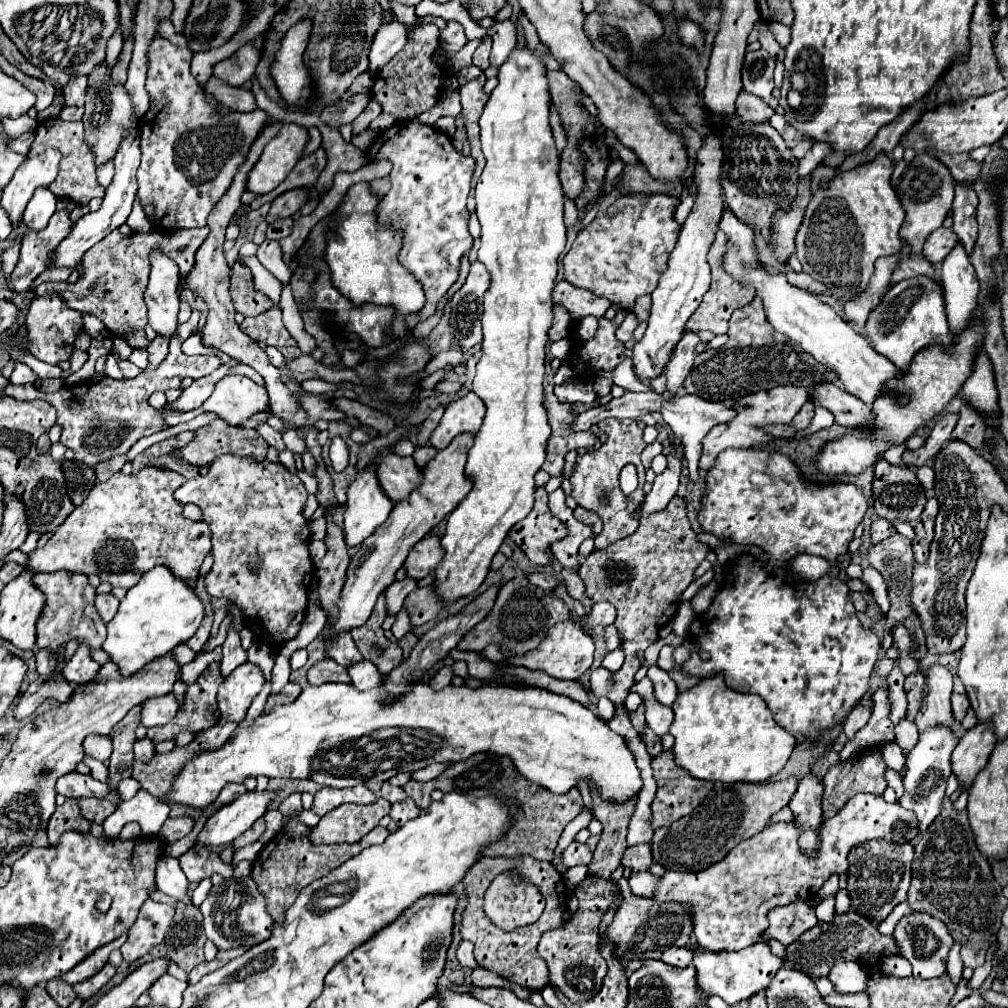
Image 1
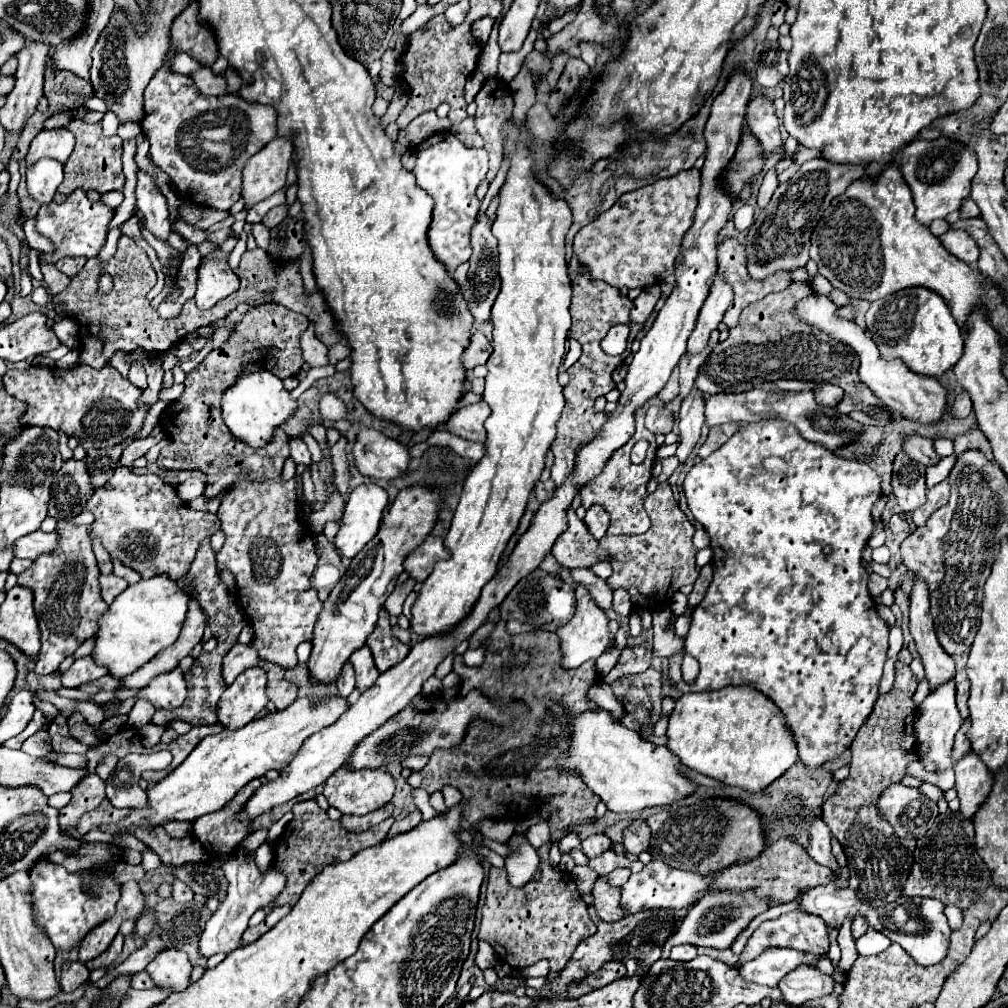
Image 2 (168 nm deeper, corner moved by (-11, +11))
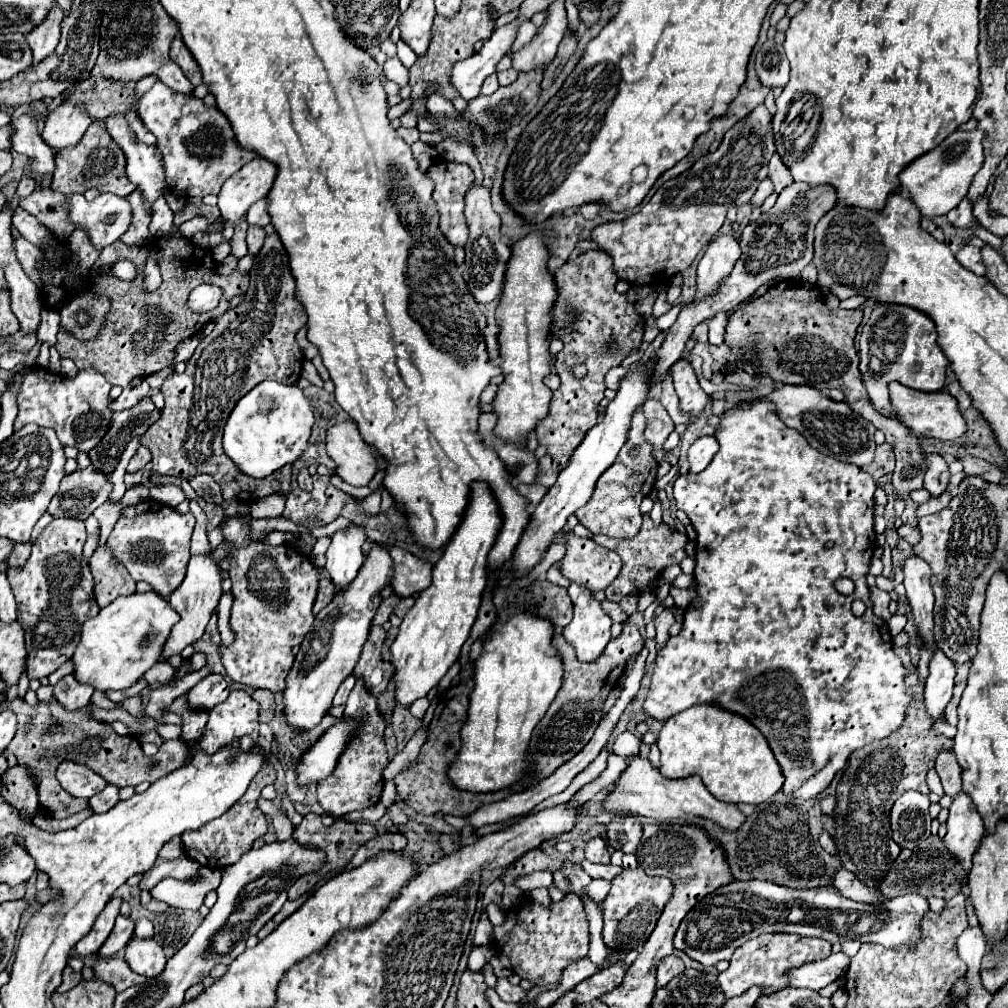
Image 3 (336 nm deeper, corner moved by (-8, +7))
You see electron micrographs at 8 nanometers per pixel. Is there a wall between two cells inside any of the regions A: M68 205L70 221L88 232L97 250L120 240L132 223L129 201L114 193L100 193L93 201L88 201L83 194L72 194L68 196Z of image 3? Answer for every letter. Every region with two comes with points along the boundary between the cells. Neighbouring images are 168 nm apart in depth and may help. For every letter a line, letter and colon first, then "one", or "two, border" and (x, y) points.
A: one

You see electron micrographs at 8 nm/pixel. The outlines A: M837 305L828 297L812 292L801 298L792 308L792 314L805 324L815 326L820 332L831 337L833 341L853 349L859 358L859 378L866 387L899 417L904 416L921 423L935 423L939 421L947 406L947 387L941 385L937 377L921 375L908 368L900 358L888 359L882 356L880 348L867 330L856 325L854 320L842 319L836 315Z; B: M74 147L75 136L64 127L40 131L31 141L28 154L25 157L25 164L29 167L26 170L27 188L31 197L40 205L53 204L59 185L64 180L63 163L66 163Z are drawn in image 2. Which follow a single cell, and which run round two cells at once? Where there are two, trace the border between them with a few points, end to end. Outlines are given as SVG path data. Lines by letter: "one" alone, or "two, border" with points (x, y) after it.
A: one
B: two, border (62, 164), (57, 160), (43, 157), (29, 167)

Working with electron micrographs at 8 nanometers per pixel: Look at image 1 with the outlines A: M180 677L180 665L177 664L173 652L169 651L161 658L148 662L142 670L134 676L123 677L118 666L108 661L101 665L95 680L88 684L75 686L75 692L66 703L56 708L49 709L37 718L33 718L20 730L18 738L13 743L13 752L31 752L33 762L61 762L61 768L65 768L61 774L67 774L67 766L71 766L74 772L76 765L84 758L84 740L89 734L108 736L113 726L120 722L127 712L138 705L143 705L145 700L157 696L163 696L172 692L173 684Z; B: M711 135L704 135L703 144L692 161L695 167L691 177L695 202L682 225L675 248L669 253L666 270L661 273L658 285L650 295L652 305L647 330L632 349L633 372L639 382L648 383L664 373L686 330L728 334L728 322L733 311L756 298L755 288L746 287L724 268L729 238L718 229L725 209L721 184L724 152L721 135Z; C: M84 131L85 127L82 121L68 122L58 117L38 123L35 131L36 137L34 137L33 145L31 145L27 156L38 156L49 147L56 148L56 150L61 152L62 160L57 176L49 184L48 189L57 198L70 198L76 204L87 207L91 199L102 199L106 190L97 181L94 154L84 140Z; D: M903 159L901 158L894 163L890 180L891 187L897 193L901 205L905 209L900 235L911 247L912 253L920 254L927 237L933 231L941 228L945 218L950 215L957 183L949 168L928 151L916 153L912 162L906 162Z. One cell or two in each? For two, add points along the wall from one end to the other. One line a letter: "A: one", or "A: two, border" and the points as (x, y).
A: one
B: two, border (718, 229), (707, 253), (711, 281), (699, 305), (686, 320), (686, 329)
C: one
D: one

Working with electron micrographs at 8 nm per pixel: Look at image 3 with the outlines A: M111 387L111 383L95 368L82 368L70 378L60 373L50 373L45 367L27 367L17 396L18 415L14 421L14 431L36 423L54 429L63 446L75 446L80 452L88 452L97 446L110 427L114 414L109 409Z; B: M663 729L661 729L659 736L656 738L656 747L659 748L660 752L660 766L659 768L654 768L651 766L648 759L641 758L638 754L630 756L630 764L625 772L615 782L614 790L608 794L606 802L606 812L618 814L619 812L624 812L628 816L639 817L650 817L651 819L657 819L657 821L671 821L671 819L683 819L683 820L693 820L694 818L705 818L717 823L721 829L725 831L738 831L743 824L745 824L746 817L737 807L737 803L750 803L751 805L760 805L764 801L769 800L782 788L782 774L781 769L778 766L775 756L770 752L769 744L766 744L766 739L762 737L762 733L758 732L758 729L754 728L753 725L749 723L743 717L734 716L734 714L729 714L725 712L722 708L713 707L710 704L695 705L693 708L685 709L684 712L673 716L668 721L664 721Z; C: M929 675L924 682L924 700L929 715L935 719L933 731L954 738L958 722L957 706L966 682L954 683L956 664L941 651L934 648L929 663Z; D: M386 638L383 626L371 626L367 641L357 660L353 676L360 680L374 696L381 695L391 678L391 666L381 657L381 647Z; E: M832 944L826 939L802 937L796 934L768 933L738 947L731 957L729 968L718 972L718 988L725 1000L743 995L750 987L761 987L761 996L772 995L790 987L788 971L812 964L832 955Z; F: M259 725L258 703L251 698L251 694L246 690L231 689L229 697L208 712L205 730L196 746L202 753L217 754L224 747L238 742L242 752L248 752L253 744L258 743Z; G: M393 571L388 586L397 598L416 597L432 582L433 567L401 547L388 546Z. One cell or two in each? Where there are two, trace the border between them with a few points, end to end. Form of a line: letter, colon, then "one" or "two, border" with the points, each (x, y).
A: one
B: two, border (658, 768), (667, 779), (697, 775), (720, 801), (735, 804)
C: two, border (954, 683), (951, 697), (944, 708), (943, 714), (944, 718), (955, 726)
D: one
E: one
F: one
G: one

